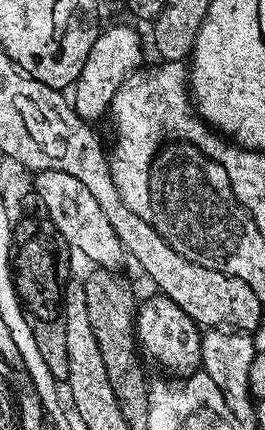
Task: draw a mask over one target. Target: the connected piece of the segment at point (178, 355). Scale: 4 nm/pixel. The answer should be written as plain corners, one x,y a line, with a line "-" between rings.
154,294
151,300
146,300
137,305
136,308
136,339
137,347
143,357
151,356
162,368
167,368
171,372
171,377
185,378
194,375
202,367
202,332
199,325
195,324
176,302
172,302
168,297
161,294

